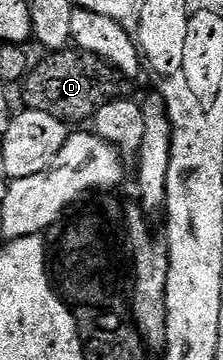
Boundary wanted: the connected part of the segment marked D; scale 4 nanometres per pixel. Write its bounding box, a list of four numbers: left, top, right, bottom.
[20,46,122,126]

